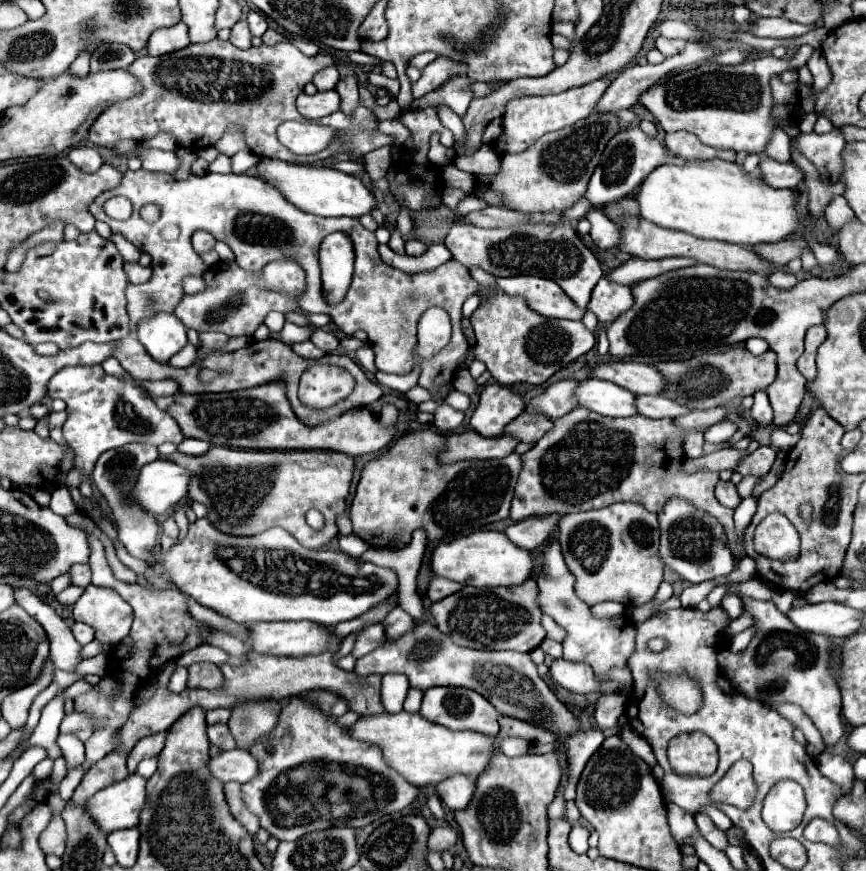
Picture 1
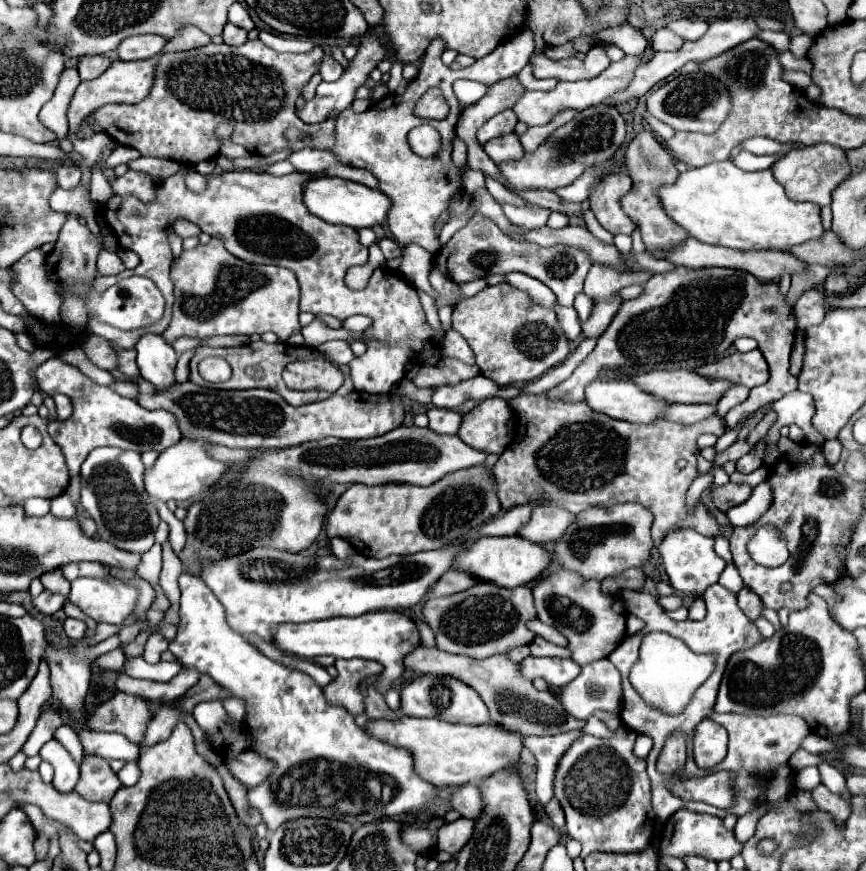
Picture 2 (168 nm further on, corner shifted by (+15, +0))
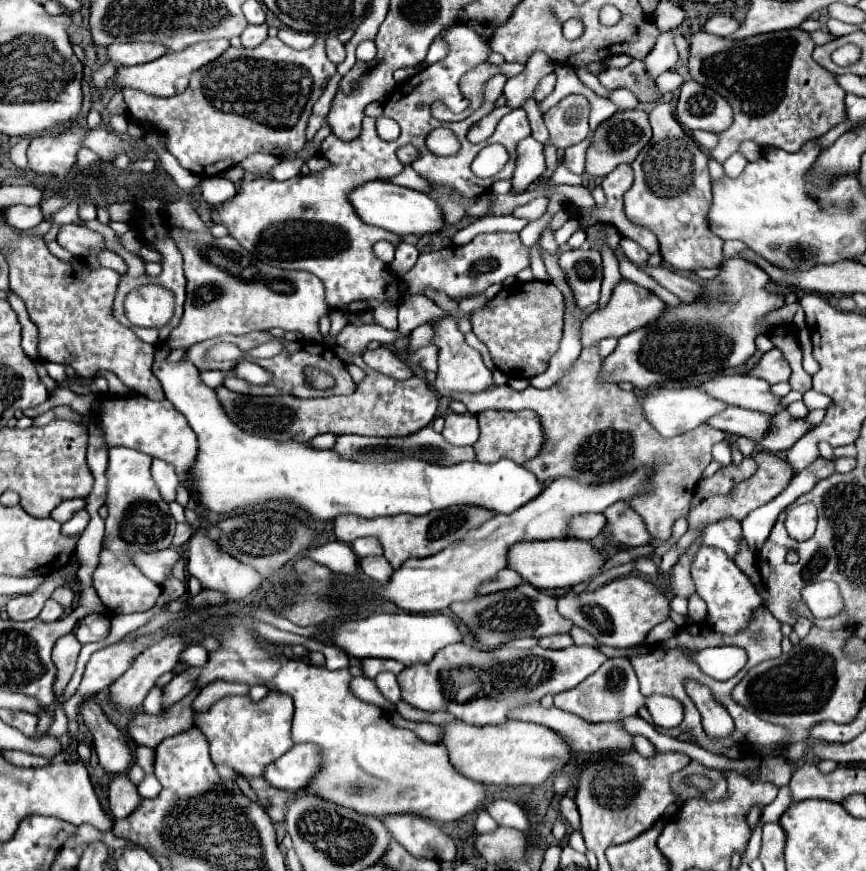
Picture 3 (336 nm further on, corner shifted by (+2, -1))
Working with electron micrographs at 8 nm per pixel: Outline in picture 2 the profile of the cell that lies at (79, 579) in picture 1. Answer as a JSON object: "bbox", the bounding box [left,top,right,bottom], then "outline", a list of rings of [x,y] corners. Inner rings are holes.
{"bbox":[40,570,70,596],"outline":[[[52,570],[52,572],[48,572],[46,576],[42,576],[40,580],[42,580],[42,584],[44,584],[44,588],[46,588],[48,592],[62,594],[62,596],[68,596],[68,594],[70,594],[70,582],[64,580],[64,576],[62,576],[60,570]]]}

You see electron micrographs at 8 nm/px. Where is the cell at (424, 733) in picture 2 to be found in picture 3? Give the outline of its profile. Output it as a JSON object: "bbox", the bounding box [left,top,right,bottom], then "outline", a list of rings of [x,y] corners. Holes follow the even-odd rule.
{"bbox":[441,719,571,785],"outline":[[[459,719],[443,725],[441,743],[449,751],[449,759],[457,773],[485,785],[541,785],[551,773],[571,759],[565,739],[545,725],[525,721],[505,721],[499,725],[475,727]],[[499,779],[499,781],[479,781]]]}

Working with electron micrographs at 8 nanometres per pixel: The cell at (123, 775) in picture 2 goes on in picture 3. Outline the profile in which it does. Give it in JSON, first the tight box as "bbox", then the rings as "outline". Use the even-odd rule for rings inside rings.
{"bbox":[137,773,161,799],"outline":[[[149,773],[149,775],[143,777],[143,781],[137,785],[137,789],[139,789],[139,795],[141,795],[141,797],[153,799],[153,797],[159,795],[159,791],[161,791],[161,783],[157,781],[157,777],[155,777],[153,773]]]}

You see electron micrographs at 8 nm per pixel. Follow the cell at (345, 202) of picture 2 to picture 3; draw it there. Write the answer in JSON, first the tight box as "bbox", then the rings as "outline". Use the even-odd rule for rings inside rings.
{"bbox":[349,181,443,235],"outline":[[[369,181],[349,193],[349,203],[353,205],[355,213],[363,223],[387,229],[397,235],[425,235],[425,233],[437,233],[443,229],[443,219],[441,219],[441,209],[435,201],[431,201],[425,193],[405,189],[393,183],[385,181]]]}

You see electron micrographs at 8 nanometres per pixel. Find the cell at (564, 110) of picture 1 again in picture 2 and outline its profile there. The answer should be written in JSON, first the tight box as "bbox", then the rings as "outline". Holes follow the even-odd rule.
{"bbox":[514,54,642,126],"outline":[[[642,54],[640,56],[624,56],[620,62],[612,62],[608,66],[608,70],[604,70],[604,74],[600,74],[598,78],[592,80],[578,80],[578,82],[560,82],[554,90],[550,92],[526,92],[516,104],[514,104],[514,112],[518,114],[518,120],[528,124],[528,126],[542,126],[544,122],[550,122],[560,110],[564,108],[574,108],[574,110],[584,110],[596,104],[602,104],[606,98],[614,96],[620,90],[626,90],[628,84],[632,82],[634,70],[636,66],[642,62]]]}

